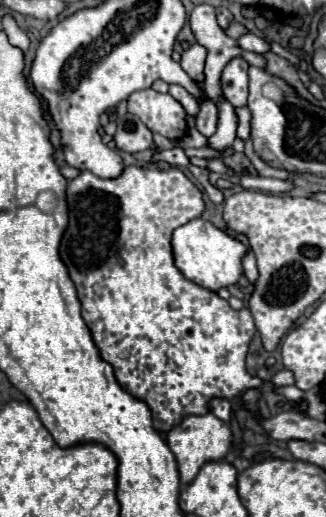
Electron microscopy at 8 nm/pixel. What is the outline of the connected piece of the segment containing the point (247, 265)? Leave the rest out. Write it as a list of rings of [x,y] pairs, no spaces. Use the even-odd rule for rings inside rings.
[[[249,249],[248,254],[244,257],[242,261],[244,274],[248,279],[250,284],[254,284],[258,278],[259,272],[257,268],[256,258],[252,250]]]

